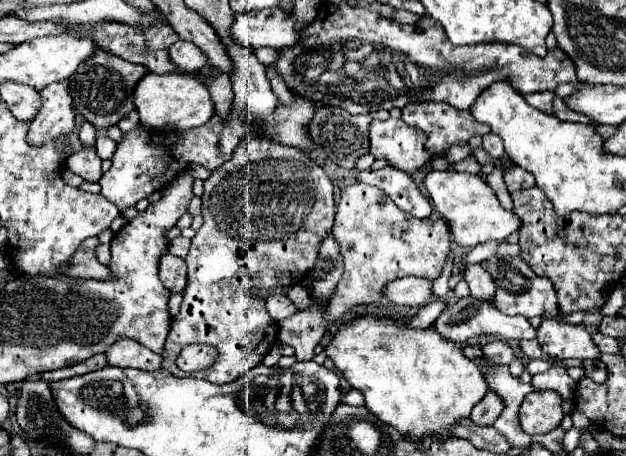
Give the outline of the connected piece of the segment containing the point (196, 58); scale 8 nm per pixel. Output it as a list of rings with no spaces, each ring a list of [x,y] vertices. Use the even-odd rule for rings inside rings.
[[[177,40],[171,48],[169,48],[169,56],[171,60],[181,68],[181,70],[201,70],[203,66],[207,66],[209,58],[205,58],[205,54],[193,46],[191,42],[185,42],[185,40]]]

